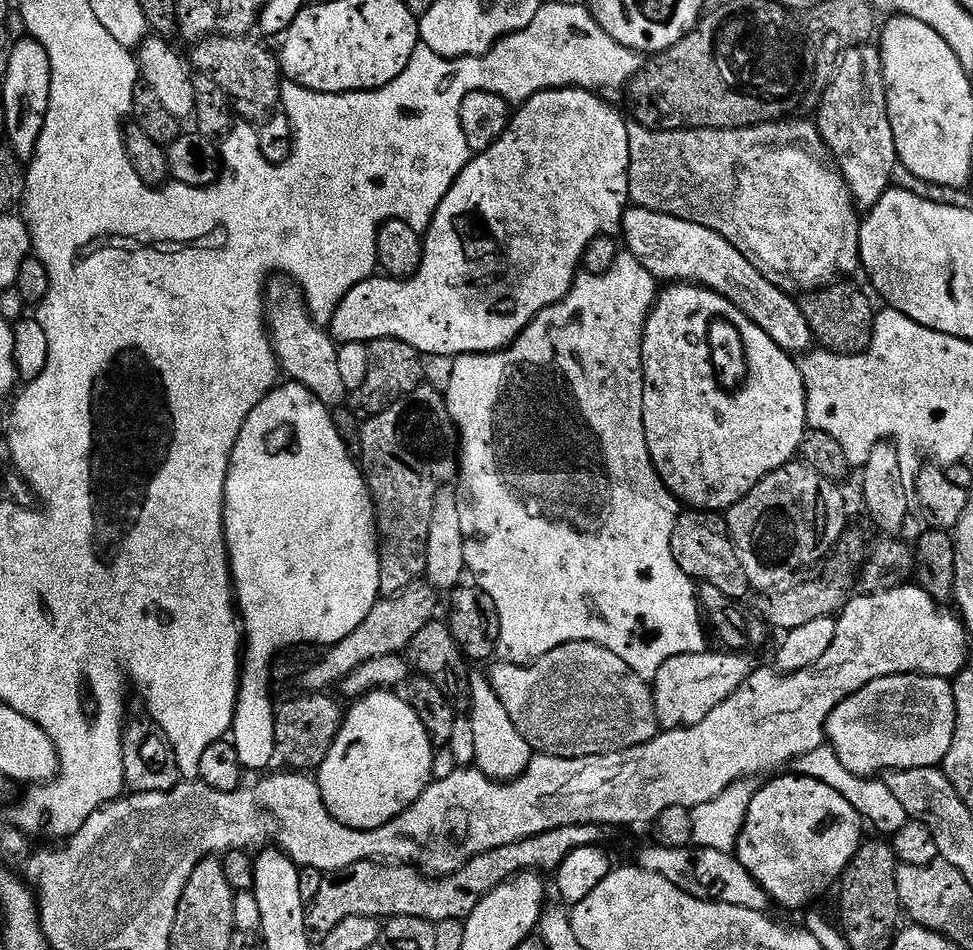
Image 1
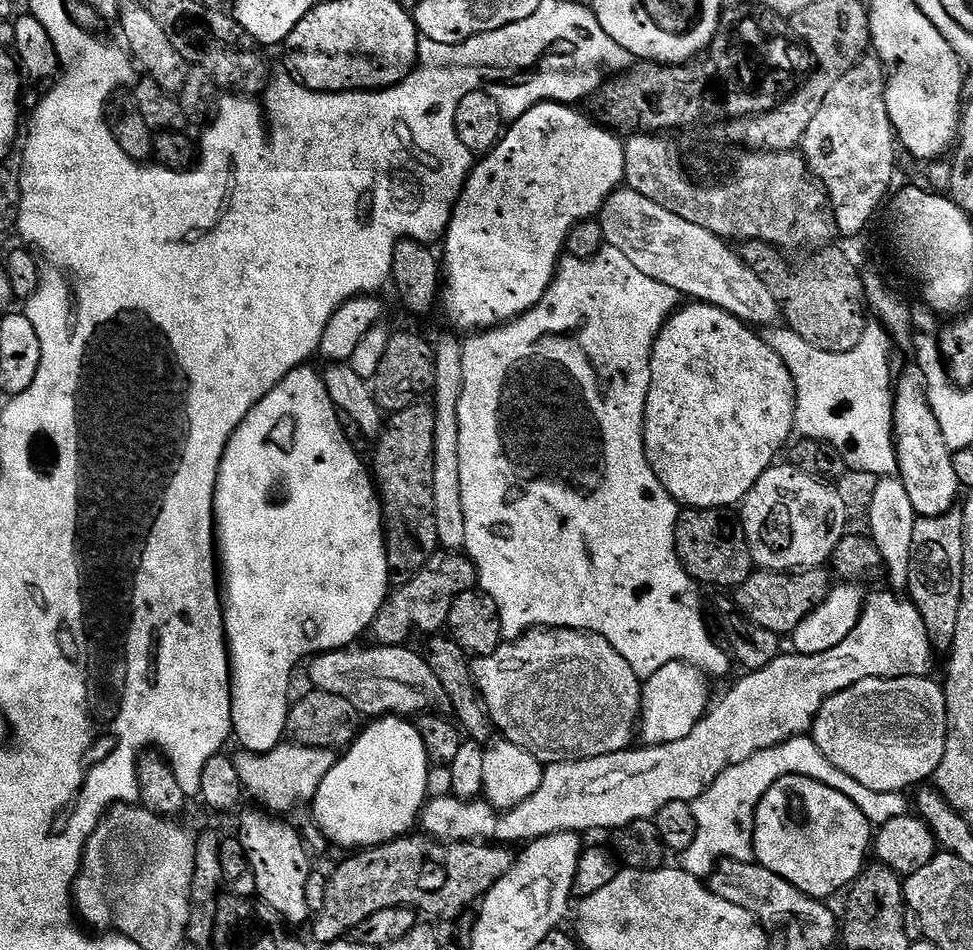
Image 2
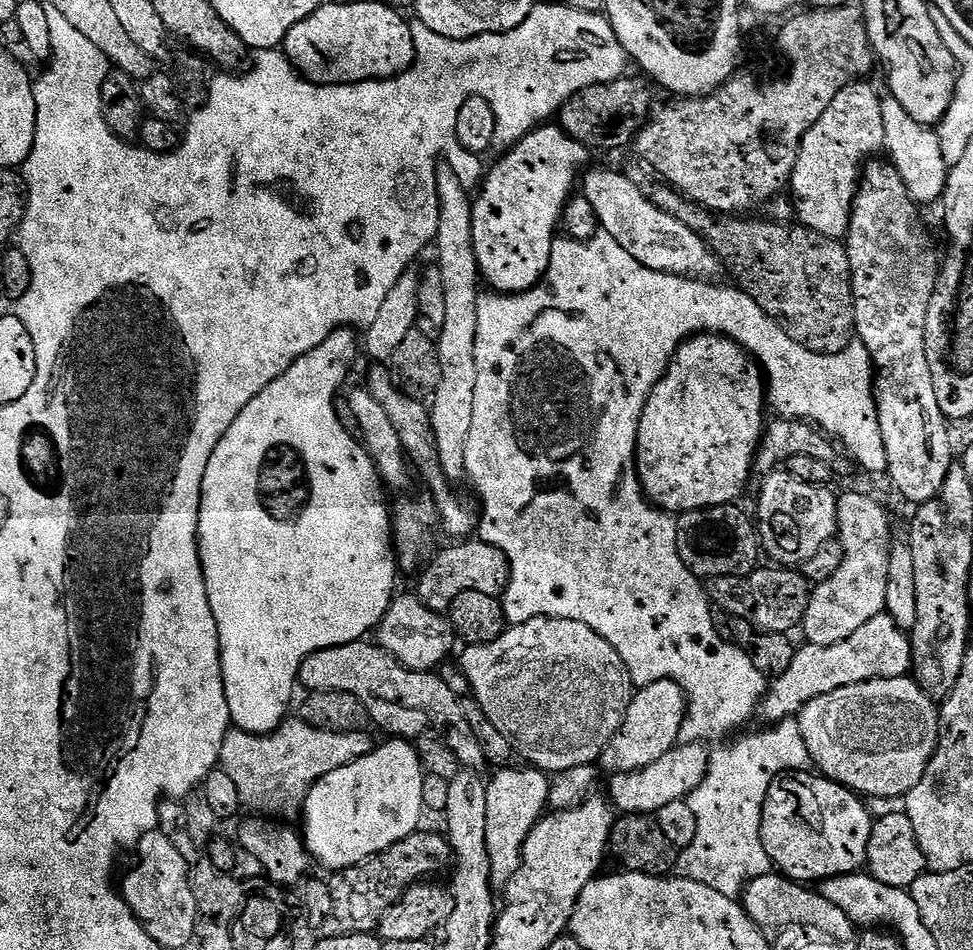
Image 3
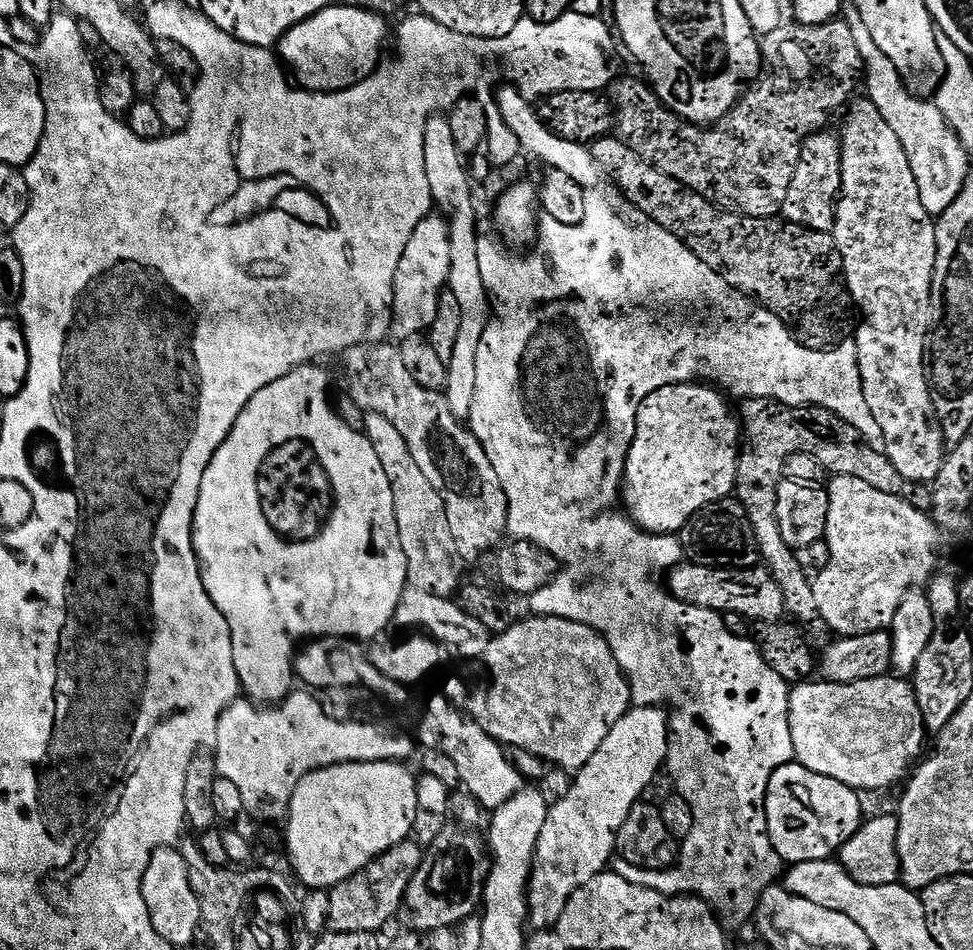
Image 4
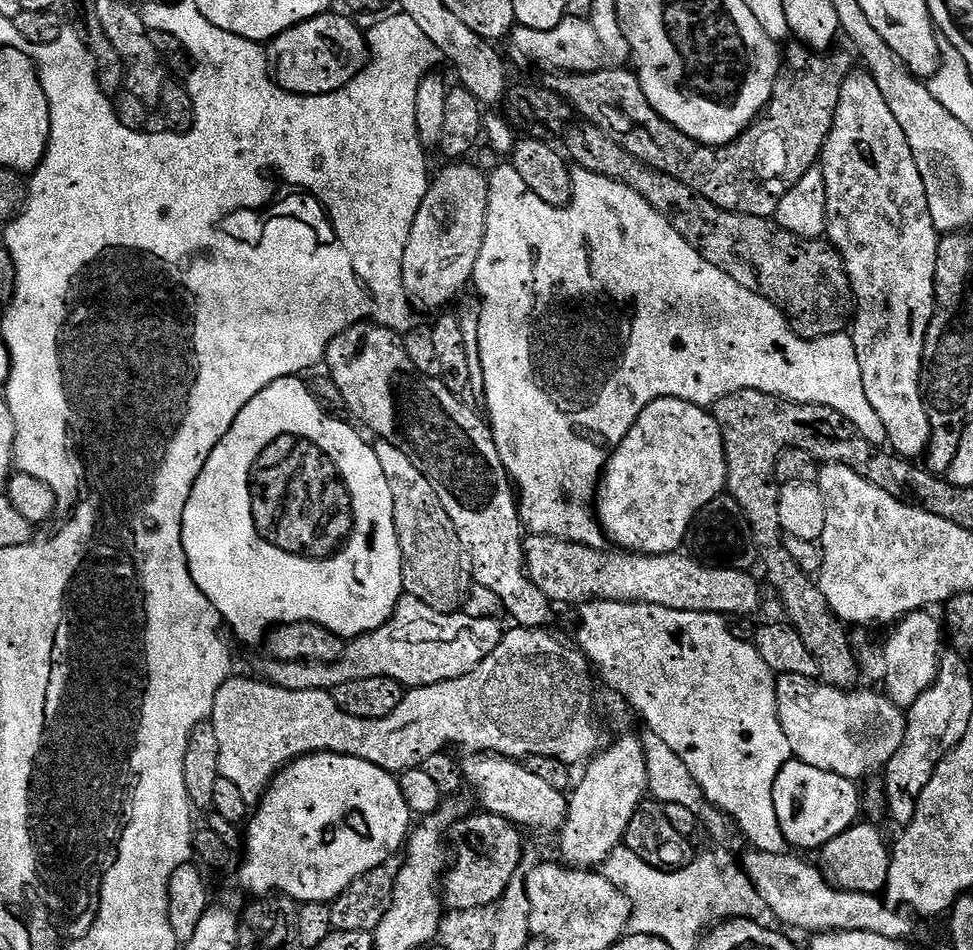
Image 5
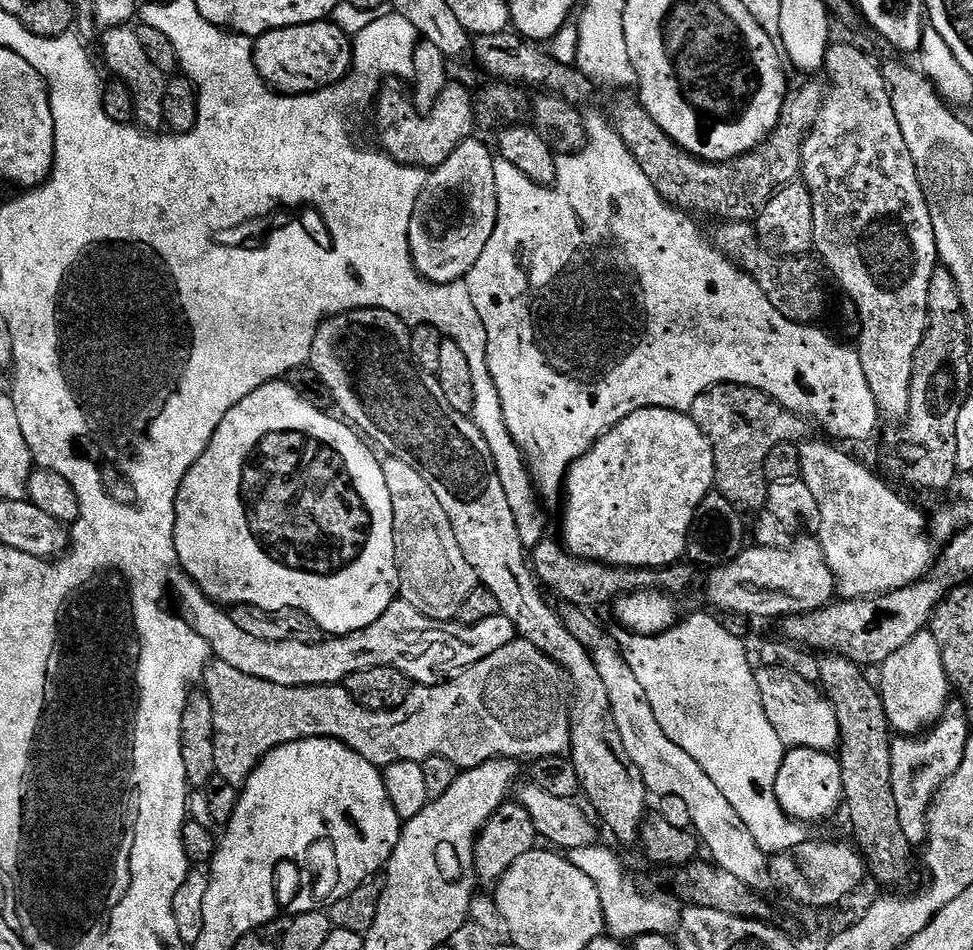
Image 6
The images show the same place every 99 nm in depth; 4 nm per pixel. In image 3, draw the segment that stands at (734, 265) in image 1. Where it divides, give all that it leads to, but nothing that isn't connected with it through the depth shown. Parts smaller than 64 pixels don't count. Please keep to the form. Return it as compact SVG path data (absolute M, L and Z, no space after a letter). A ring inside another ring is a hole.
M604 168L586 172L582 176L582 195L590 202L590 206L594 206L597 225L606 234L610 234L610 238L614 238L614 242L618 242L622 250L633 251L632 236L636 236L640 244L648 244L660 236L658 264L663 271L689 278L712 278L715 277L712 275L716 271L718 273L721 271L722 265L716 255L708 249L708 243L697 232L690 230L690 226L678 222L678 218L658 210L654 202L644 197L644 191L640 185L632 181L631 175L607 172Z

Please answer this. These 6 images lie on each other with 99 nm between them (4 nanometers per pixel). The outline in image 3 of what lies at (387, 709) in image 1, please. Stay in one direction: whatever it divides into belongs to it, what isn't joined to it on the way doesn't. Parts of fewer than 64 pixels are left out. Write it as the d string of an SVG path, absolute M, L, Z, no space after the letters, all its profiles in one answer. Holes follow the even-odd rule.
M392 738L389 744L373 747L370 754L352 760L346 766L326 774L310 790L304 803L302 835L308 847L309 857L324 868L339 870L349 868L398 842L402 842L411 832L421 827L420 819L426 816L422 802L422 782L424 770L415 747L407 739Z

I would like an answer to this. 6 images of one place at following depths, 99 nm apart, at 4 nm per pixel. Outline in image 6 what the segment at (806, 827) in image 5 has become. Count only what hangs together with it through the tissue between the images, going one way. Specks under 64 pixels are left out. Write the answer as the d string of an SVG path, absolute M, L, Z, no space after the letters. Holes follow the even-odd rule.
M809 748L787 749L782 766L778 770L776 797L784 813L805 826L811 826L827 816L834 815L836 807L839 809L844 799L839 759L832 752Z

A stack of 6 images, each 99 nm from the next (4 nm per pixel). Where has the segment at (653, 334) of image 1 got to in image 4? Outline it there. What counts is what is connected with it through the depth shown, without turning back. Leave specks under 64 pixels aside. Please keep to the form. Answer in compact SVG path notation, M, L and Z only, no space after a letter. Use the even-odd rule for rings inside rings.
M689 382L662 386L662 390L654 390L654 394L638 406L636 433L624 461L622 481L623 507L638 528L657 536L679 534L698 510L729 499L735 493L742 425L737 413L728 409L723 395L723 391L707 383Z

